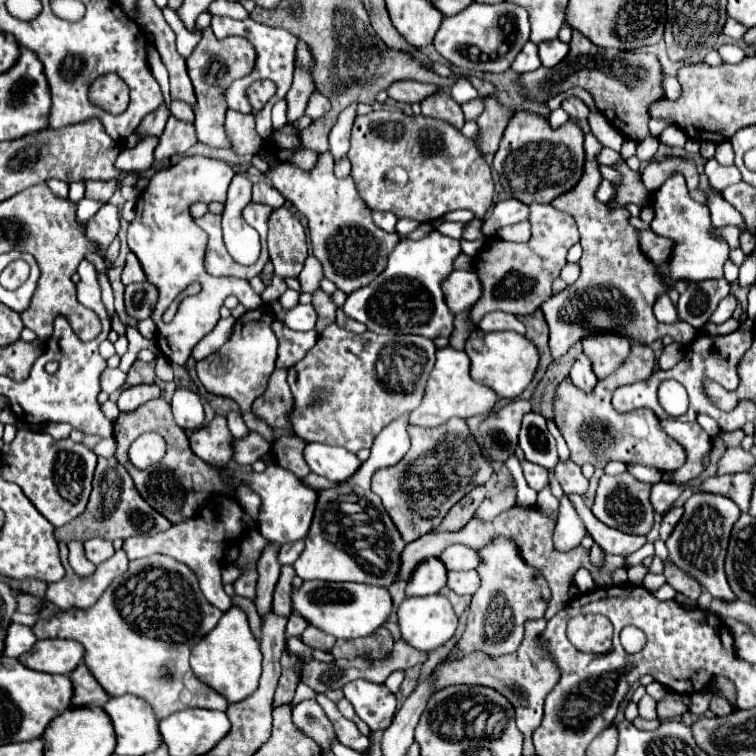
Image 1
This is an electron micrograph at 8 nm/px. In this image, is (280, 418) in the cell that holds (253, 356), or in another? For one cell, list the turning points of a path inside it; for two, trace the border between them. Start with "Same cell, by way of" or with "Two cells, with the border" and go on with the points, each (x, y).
Two cells, with the border (273, 428), (267, 425), (263, 418), (254, 414), (252, 406), (266, 391), (268, 380), (275, 369)

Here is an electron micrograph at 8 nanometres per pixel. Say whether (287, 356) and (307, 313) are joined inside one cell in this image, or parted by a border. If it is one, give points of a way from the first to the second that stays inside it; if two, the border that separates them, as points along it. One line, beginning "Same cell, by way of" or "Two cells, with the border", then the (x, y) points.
Two cells, with the border (277, 321), (282, 321), (289, 329), (298, 332), (308, 332), (314, 330)

